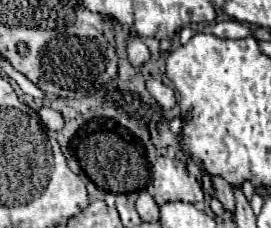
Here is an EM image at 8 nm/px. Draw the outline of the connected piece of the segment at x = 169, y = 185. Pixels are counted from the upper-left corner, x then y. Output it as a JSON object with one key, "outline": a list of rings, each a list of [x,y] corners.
{"outline":[[[158,157],[158,161],[150,169],[154,199],[158,205],[168,201],[184,201],[184,203],[202,203],[204,191],[196,177],[186,171],[186,163],[178,159]]]}

